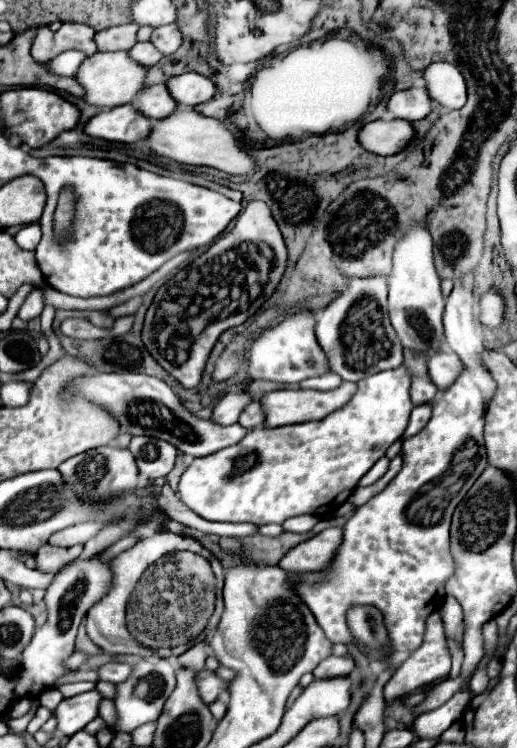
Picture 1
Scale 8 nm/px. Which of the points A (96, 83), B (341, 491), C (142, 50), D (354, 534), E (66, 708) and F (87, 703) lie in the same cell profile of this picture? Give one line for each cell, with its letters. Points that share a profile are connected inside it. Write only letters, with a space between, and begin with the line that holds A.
A
B
C
D
E F

